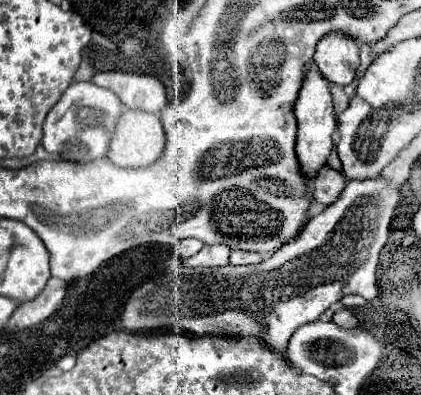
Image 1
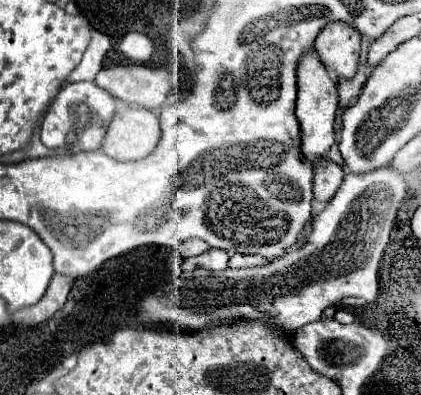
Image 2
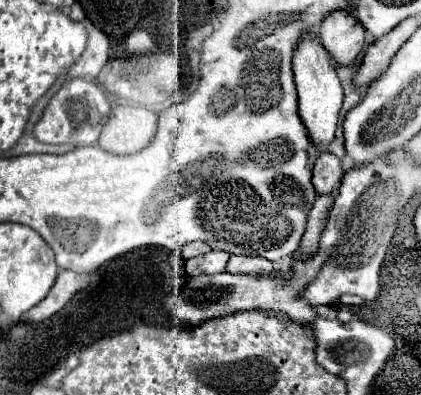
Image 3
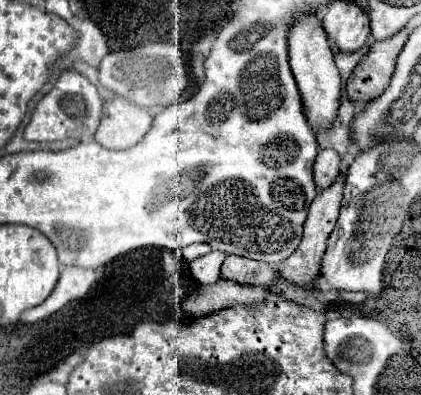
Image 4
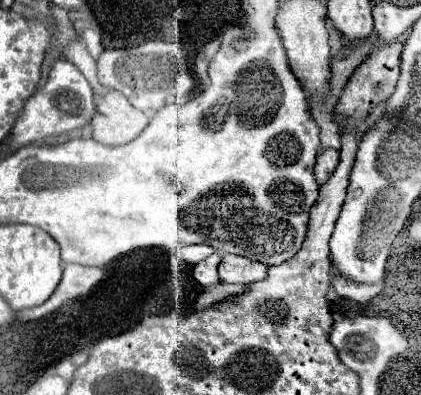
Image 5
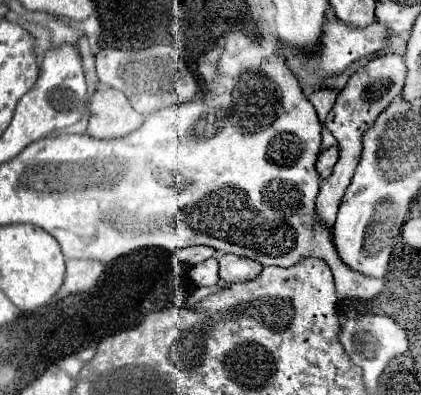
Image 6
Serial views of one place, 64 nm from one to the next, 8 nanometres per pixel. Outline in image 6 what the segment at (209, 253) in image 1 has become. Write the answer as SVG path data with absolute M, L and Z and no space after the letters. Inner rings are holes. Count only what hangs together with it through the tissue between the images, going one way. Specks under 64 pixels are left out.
M210 258L206 262L200 262L196 266L190 268L188 272L188 278L192 280L194 286L214 286L218 284L218 260L216 258Z

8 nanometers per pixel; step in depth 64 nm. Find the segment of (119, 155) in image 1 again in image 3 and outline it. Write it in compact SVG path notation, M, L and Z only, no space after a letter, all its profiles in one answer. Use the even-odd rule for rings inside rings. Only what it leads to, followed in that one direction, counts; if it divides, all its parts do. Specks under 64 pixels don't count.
M114 104L100 134L100 148L112 154L142 150L156 132L156 114L128 104Z

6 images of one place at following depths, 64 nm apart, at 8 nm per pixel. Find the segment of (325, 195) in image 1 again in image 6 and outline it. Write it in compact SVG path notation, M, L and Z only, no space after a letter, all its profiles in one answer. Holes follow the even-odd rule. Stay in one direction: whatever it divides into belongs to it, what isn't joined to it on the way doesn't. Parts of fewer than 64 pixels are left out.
M338 146L326 148L326 150L318 156L318 164L316 164L316 170L320 172L320 178L326 178L326 176L332 172L332 168L334 168L336 162L338 162Z

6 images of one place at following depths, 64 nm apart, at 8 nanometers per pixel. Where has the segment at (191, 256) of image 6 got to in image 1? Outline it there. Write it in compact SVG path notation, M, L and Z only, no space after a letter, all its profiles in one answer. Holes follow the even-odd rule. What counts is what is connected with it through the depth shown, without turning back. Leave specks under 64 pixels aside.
M186 238L186 240L182 240L180 242L180 246L178 246L178 256L182 258L182 260L186 260L186 258L190 258L192 254L196 254L196 252L200 252L204 248L204 244L200 242L200 240L196 240L196 238Z

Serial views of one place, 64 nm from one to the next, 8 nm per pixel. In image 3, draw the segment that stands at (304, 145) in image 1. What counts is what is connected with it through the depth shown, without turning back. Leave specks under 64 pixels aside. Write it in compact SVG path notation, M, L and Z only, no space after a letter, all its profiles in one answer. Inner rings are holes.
M304 34L302 40L298 40L294 58L292 58L292 70L294 70L296 88L298 88L300 118L306 126L312 142L326 146L334 140L338 112L340 112L342 100L344 100L344 90L342 90L340 78L336 74L336 68L332 66L332 58L324 52L324 48L320 48L320 40L316 40L316 36Z

